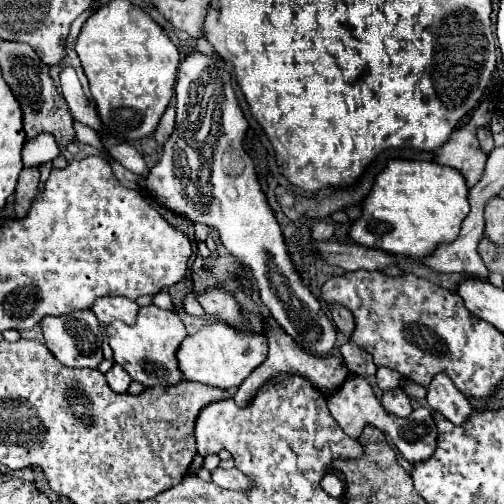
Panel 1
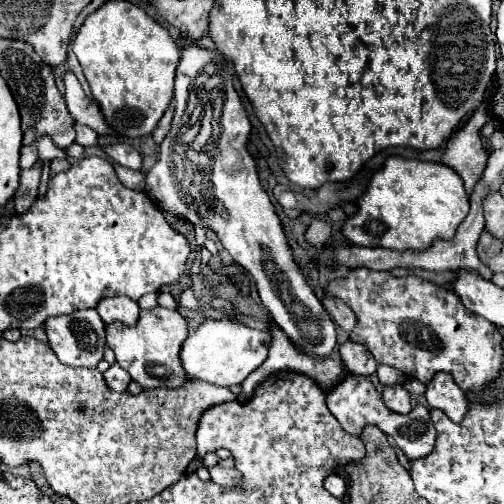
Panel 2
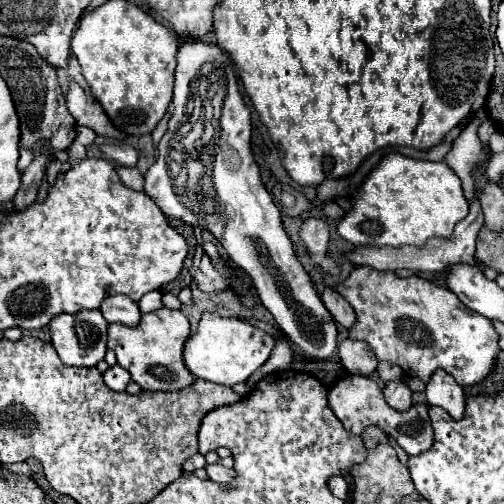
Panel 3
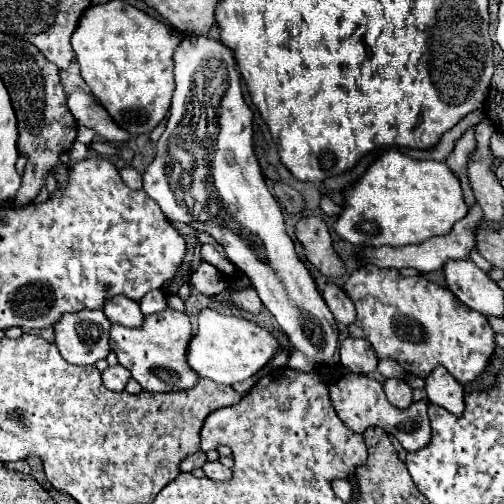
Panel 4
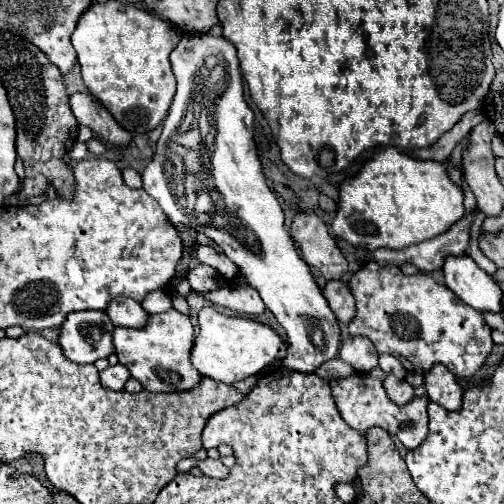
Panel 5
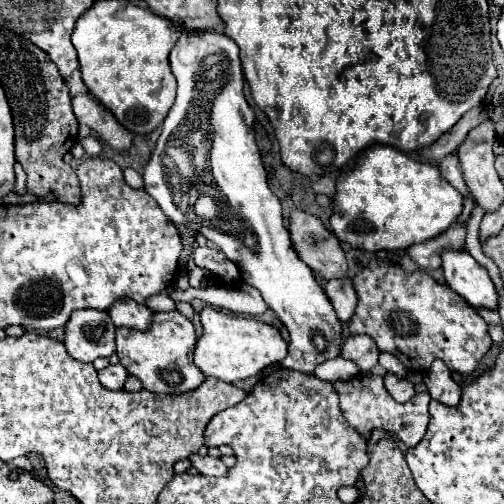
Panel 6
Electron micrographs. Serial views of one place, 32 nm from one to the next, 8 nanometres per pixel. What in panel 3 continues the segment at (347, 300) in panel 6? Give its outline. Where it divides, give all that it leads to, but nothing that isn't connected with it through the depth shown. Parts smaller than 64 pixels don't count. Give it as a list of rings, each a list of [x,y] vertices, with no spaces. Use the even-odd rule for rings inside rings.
[[[326,288],[324,294],[322,294],[322,302],[324,306],[328,308],[328,312],[332,314],[332,318],[344,326],[346,330],[350,330],[356,322],[356,314],[352,312],[352,306],[342,298],[342,296],[336,296],[336,292],[332,292],[332,288]]]

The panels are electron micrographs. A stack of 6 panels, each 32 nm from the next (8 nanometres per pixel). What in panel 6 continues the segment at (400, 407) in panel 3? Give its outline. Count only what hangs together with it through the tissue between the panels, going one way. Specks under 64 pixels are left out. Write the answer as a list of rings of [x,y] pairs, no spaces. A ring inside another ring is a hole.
[[[386,374],[384,376],[384,386],[386,386],[386,390],[390,392],[390,396],[396,400],[396,402],[400,402],[400,404],[404,404],[404,402],[408,402],[416,392],[414,392],[414,386],[406,380],[406,378],[396,378],[394,374]]]

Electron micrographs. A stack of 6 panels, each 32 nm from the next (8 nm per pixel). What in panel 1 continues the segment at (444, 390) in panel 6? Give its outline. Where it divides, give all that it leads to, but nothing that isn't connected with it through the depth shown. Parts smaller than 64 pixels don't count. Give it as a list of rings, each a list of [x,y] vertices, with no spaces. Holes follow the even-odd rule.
[[[436,376],[430,386],[426,400],[434,412],[440,412],[446,420],[452,424],[464,424],[472,410],[472,404],[454,388],[452,382],[448,382],[448,376]]]

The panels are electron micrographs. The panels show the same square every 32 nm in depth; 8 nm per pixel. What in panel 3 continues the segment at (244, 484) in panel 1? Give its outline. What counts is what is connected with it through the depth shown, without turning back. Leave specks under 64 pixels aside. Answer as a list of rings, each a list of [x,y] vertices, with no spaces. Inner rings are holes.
[[[222,464],[206,466],[206,472],[208,472],[210,480],[214,480],[218,484],[232,484],[234,478],[236,478],[236,470],[234,468],[224,468]]]

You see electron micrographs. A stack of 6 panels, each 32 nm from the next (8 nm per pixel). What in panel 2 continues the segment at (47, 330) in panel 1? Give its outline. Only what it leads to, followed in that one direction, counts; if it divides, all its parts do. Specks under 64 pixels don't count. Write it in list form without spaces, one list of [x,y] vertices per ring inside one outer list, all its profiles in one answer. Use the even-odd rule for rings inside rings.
[[[78,310],[64,316],[52,316],[44,322],[44,330],[48,336],[50,348],[56,352],[58,360],[66,366],[82,366],[82,368],[96,368],[102,360],[102,350],[106,342],[104,322],[100,320],[96,310]]]

